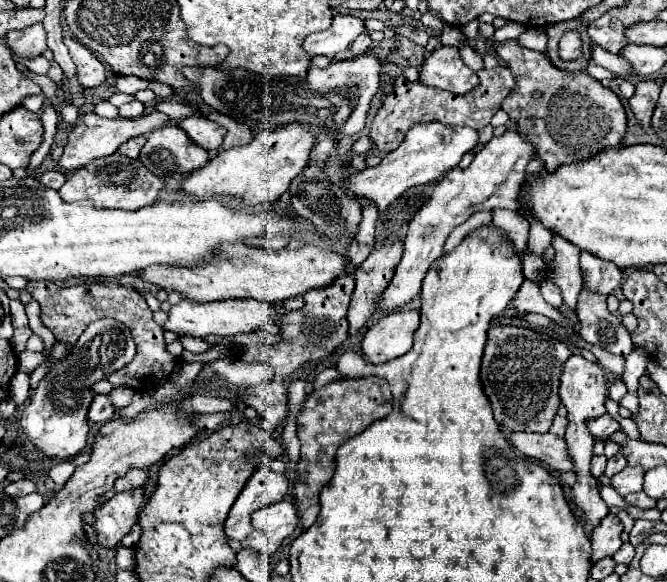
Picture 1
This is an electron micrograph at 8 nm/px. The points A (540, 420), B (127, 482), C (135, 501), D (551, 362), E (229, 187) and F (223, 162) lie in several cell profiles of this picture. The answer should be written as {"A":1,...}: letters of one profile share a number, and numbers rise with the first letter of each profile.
{"A":1,"B":2,"C":3,"D":1,"E":4,"F":4}

